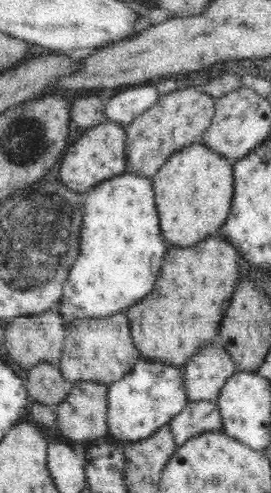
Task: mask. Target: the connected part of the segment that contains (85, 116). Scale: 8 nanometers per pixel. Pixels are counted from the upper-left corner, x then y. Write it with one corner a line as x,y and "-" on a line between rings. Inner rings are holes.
79,94
71,105
69,112
69,115
71,115
70,124
84,132
99,123
107,121
103,104
103,100
98,95

